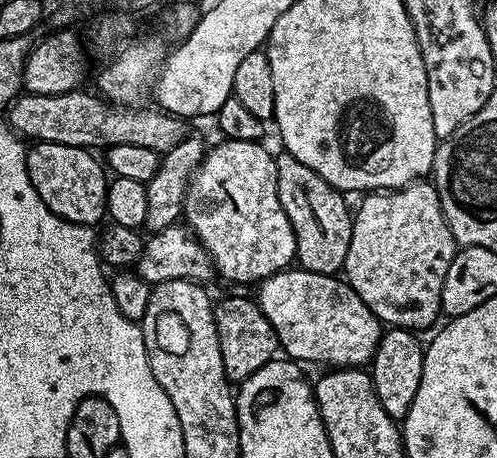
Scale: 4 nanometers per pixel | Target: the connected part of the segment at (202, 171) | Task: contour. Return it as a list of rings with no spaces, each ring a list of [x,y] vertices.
[[[259,142],[220,143],[212,150],[210,147],[195,167],[187,184],[182,217],[207,250],[218,277],[258,284],[296,261],[295,233],[277,192],[275,158]]]

